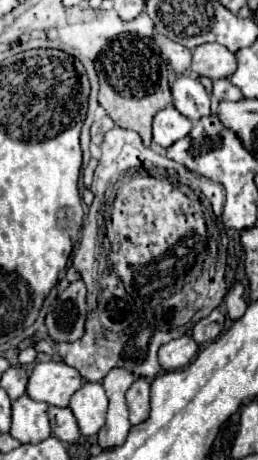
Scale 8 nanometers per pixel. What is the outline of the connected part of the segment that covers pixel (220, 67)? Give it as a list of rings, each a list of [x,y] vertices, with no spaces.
[[[216,42],[202,44],[192,54],[192,72],[196,76],[208,76],[212,80],[230,78],[236,66],[236,56]]]

